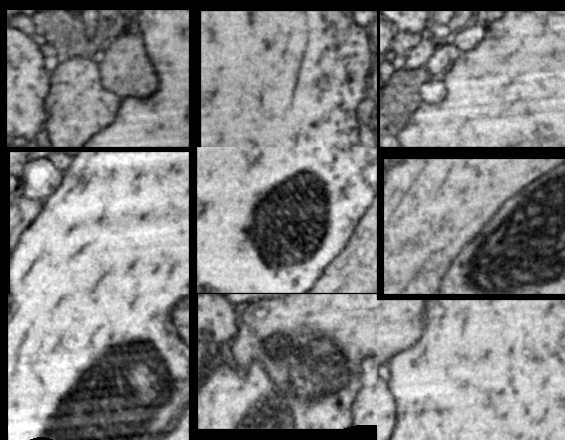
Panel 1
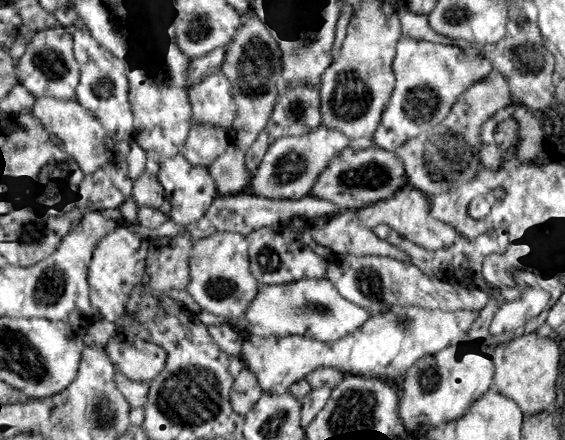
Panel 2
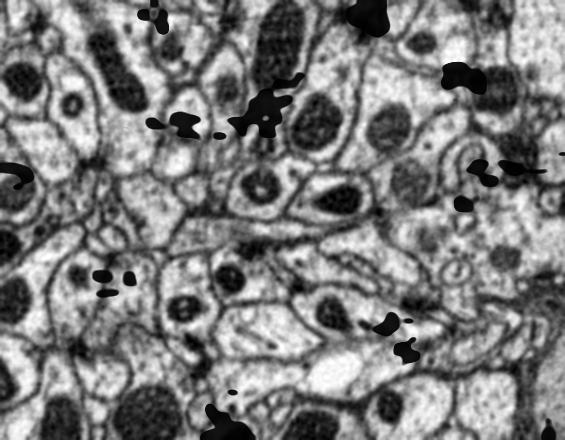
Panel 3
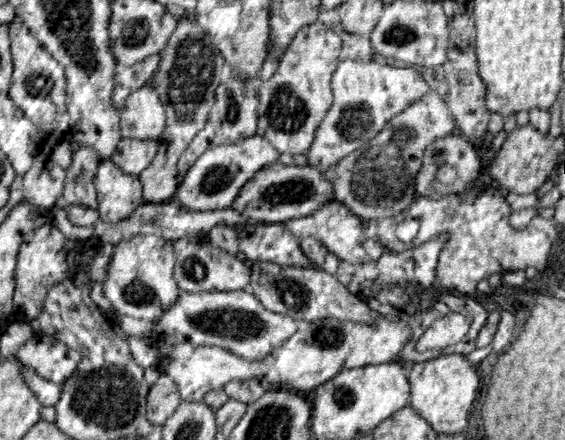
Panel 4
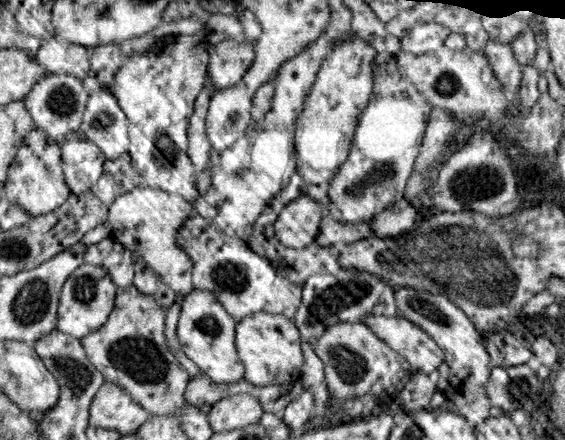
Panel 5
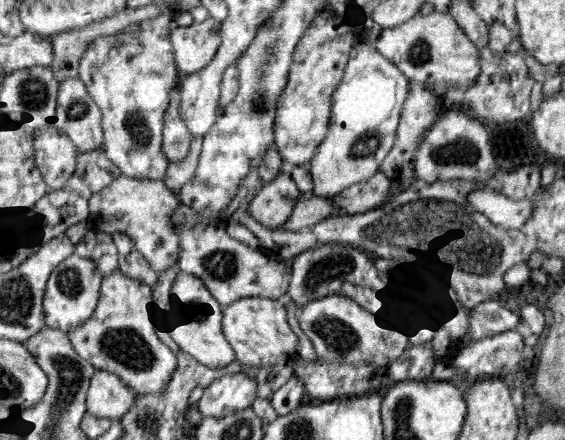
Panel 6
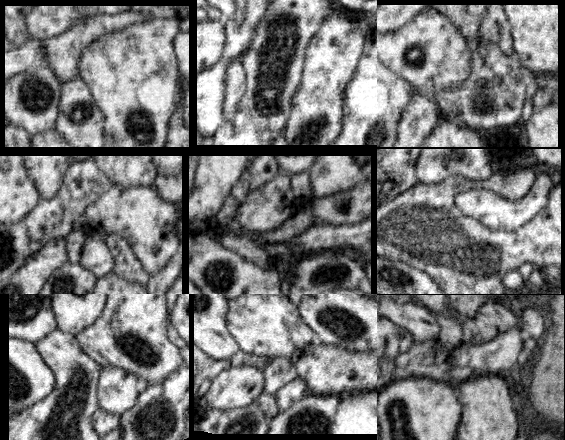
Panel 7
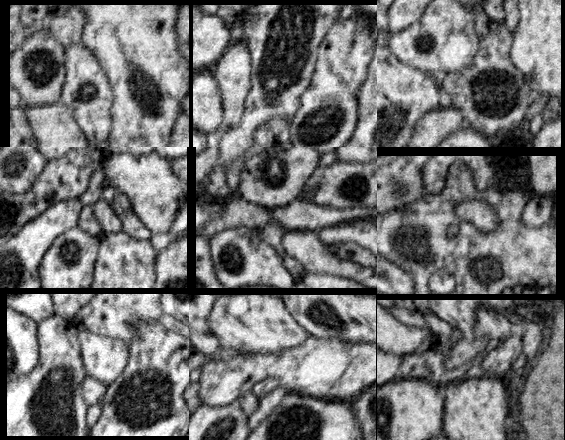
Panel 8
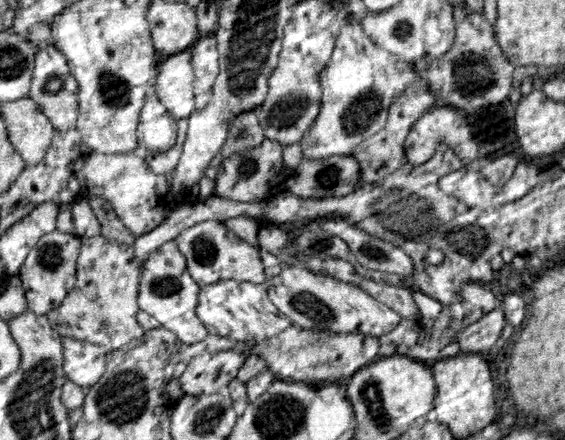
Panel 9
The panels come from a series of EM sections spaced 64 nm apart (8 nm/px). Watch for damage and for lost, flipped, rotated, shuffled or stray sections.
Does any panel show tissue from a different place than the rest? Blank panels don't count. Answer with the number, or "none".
1

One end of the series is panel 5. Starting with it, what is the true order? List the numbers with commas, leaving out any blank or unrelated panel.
5, 6, 7, 9, 8, 3, 2, 4

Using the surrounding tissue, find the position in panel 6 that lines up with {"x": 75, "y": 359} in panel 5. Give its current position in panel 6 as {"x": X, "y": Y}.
{"x": 63, "y": 353}

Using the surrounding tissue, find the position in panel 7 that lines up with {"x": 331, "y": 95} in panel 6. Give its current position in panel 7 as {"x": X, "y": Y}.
{"x": 339, "y": 93}

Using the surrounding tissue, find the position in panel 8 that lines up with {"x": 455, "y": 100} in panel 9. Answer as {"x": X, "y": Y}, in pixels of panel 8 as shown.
{"x": 474, "y": 118}

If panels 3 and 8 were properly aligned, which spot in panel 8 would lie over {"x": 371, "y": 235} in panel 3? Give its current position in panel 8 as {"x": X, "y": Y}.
{"x": 376, "y": 225}

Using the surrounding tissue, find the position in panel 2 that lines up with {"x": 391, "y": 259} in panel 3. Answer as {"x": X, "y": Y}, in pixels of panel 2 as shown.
{"x": 427, "y": 233}

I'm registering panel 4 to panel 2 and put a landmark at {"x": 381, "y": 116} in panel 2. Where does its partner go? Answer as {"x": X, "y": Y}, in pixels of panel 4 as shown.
{"x": 313, "y": 132}

